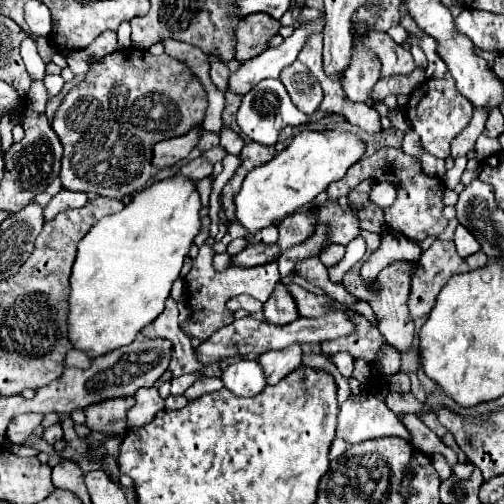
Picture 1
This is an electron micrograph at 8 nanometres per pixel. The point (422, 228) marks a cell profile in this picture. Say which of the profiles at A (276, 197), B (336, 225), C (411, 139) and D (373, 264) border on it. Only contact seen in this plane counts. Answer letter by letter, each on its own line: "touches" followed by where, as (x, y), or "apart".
A: touches (342, 176)
B: touches (334, 200)
C: touches (408, 154)
D: touches (402, 234)

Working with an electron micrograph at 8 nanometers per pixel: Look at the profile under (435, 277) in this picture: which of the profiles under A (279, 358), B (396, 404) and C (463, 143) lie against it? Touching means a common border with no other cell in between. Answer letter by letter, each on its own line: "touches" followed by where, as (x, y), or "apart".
A: apart
B: apart
C: apart

